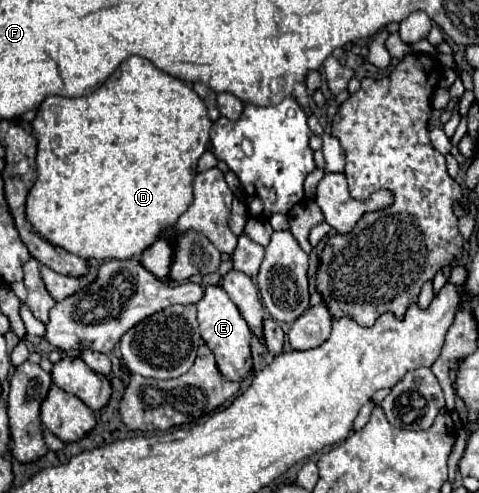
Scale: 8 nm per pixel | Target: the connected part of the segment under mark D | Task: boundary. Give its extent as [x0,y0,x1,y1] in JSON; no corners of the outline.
[26,55,210,259]

